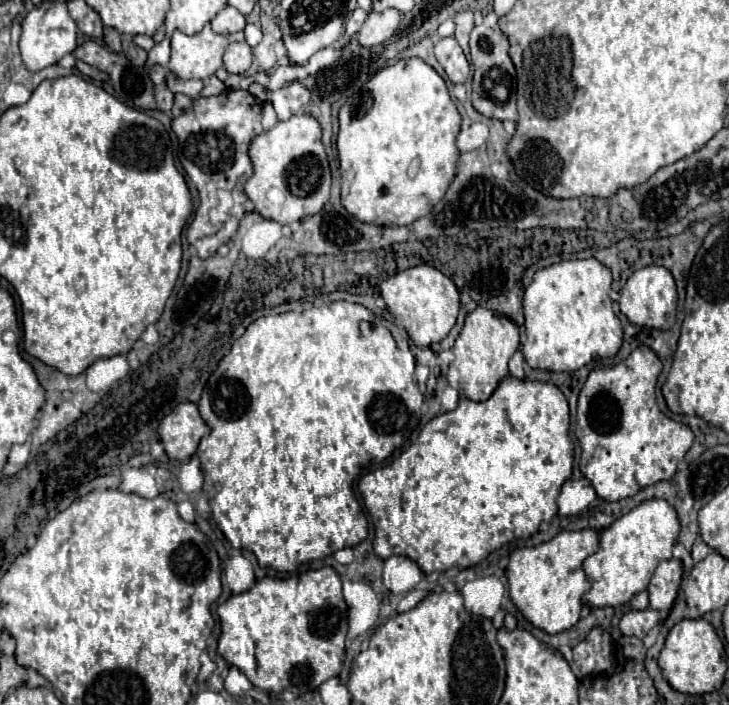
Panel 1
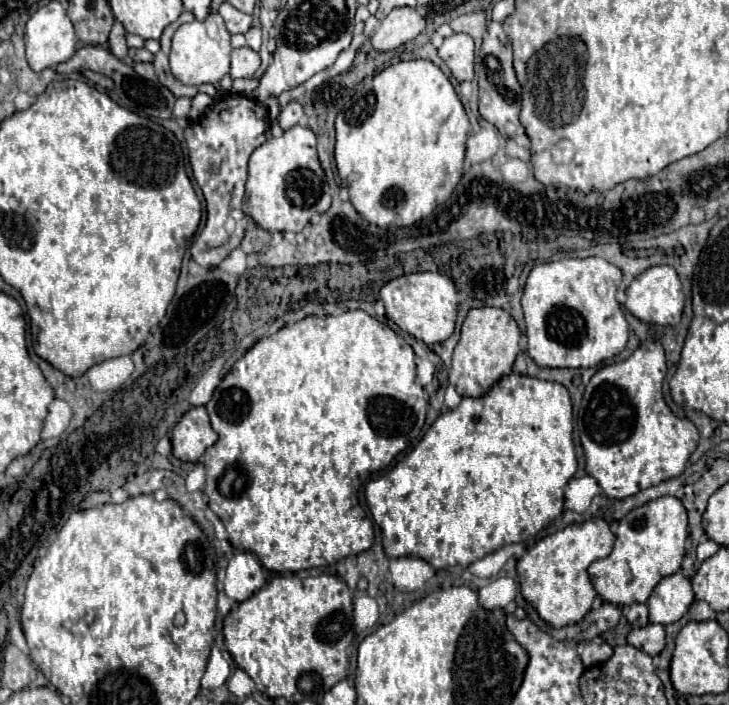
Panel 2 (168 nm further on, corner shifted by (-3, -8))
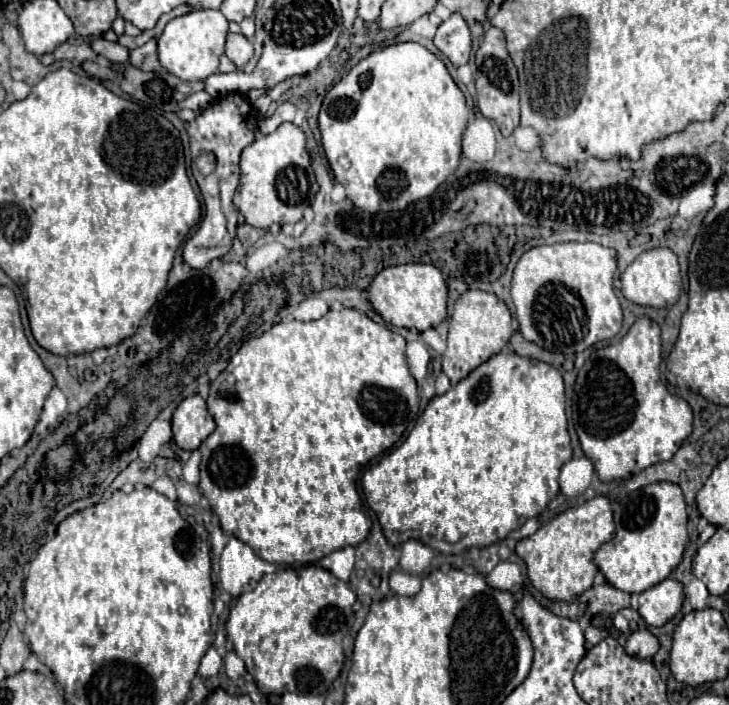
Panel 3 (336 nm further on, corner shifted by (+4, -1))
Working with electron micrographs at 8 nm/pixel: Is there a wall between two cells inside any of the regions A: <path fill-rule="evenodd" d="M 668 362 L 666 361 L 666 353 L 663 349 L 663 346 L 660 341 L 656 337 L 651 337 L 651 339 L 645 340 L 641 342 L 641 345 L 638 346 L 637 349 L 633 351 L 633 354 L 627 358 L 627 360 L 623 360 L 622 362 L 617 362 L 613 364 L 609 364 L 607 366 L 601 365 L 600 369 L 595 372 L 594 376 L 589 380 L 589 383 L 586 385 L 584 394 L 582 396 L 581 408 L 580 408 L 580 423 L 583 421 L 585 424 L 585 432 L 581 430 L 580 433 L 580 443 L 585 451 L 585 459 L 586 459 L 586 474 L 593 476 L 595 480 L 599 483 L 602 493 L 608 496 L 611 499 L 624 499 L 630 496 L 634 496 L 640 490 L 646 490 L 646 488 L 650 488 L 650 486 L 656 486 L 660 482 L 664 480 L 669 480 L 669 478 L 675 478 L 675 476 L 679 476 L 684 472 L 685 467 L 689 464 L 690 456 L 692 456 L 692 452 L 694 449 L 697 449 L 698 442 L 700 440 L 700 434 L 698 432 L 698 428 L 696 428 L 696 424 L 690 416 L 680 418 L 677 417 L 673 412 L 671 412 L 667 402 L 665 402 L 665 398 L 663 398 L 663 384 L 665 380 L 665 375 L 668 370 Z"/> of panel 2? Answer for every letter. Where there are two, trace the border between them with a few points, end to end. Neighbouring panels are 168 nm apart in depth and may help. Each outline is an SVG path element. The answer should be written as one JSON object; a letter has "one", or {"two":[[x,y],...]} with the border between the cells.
{"A":"one"}

